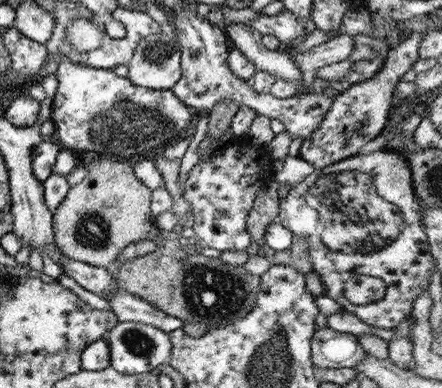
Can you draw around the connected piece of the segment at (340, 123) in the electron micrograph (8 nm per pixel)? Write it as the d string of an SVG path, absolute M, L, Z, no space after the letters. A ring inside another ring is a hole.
M423 32L406 35L397 46L388 51L384 65L370 80L352 84L332 100L330 110L322 116L322 122L316 125L306 140L302 141L298 158L314 169L322 169L332 163L359 154L359 150L376 137L388 121L392 97L403 74L419 58L417 49Z

